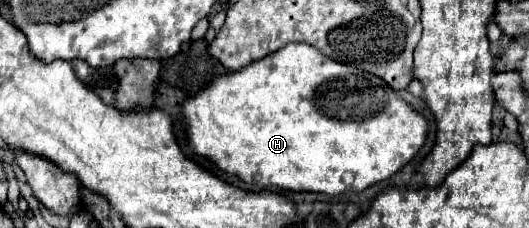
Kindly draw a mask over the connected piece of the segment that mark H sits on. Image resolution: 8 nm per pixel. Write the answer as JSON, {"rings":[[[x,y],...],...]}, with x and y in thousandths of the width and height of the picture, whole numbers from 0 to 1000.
{"rings":[[[550,184],[456,307],[406,333],[384,395],[346,447],[342,500],[365,675],[399,702],[414,746],[448,772],[467,816],[527,816],[554,842],[645,851],[656,833],[656,754],[667,763],[664,825],[682,842],[739,781],[807,614],[807,526],[720,342],[637,272],[569,184]]]}

